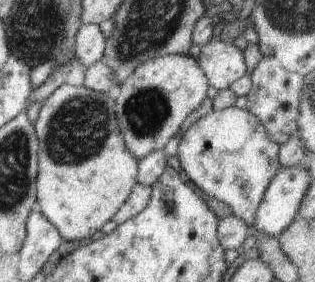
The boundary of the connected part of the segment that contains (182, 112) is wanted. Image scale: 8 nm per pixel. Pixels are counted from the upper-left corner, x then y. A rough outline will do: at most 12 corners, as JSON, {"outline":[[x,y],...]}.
{"outline":[[189,55],[139,64],[120,85],[127,150],[145,158],[181,130],[209,81]]}

